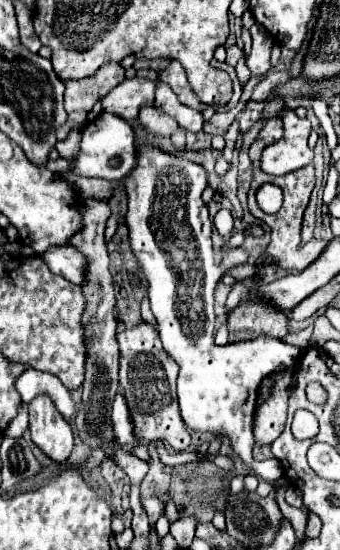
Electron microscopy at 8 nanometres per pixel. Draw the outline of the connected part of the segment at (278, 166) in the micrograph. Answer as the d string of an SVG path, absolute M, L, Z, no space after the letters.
M284 110L284 136L264 148L260 168L272 176L284 176L312 162L314 152L308 146L310 120L298 118L294 110Z

